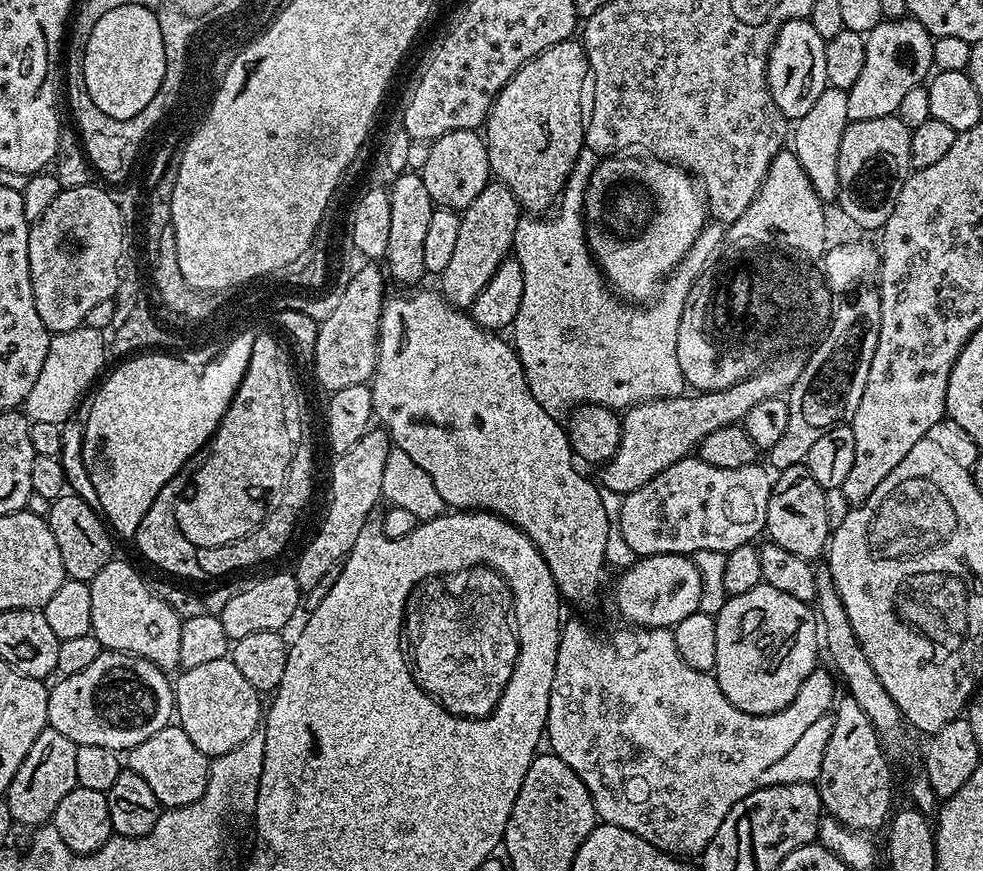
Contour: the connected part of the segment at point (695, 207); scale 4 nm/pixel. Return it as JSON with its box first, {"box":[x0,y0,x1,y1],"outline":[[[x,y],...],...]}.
{"box":[584,158,706,302],"outline":[[[655,158],[645,159],[645,164],[619,164],[616,160],[619,159],[601,159],[588,180],[588,193],[584,196],[588,251],[600,265],[605,281],[625,301],[648,302],[694,246],[706,223],[706,201],[697,181],[677,164]]]}

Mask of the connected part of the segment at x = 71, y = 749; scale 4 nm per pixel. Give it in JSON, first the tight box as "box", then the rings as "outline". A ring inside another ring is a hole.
{"box":[6,727,78,825],"outline":[[[49,727],[34,738],[34,746],[30,746],[30,754],[26,754],[22,766],[18,766],[18,774],[14,774],[6,797],[9,812],[17,825],[47,825],[54,810],[58,810],[58,802],[62,802],[62,798],[66,798],[66,794],[78,786],[77,747],[74,741],[66,738],[66,734],[58,734],[58,730]]]}

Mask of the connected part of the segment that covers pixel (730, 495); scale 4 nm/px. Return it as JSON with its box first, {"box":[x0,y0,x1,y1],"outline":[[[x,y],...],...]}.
{"box":[616,456,773,558],"outline":[[[687,456],[674,465],[662,470],[661,474],[629,492],[621,499],[619,518],[616,526],[622,530],[623,541],[630,547],[633,555],[643,558],[662,553],[692,556],[697,552],[729,553],[738,546],[751,544],[756,535],[765,531],[766,506],[770,502],[773,477],[768,477],[769,469],[760,462],[726,469],[710,466],[698,456]]]}

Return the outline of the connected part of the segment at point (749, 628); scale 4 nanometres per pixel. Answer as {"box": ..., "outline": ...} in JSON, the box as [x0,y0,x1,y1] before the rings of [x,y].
{"box":[714,582,822,714],"outline":[[[761,582],[754,590],[746,594],[729,596],[722,610],[716,615],[716,633],[718,634],[718,658],[714,675],[722,694],[746,714],[774,714],[798,694],[802,682],[818,667],[816,655],[822,652],[822,632],[818,627],[818,616],[806,602],[774,590],[774,586]]]}

